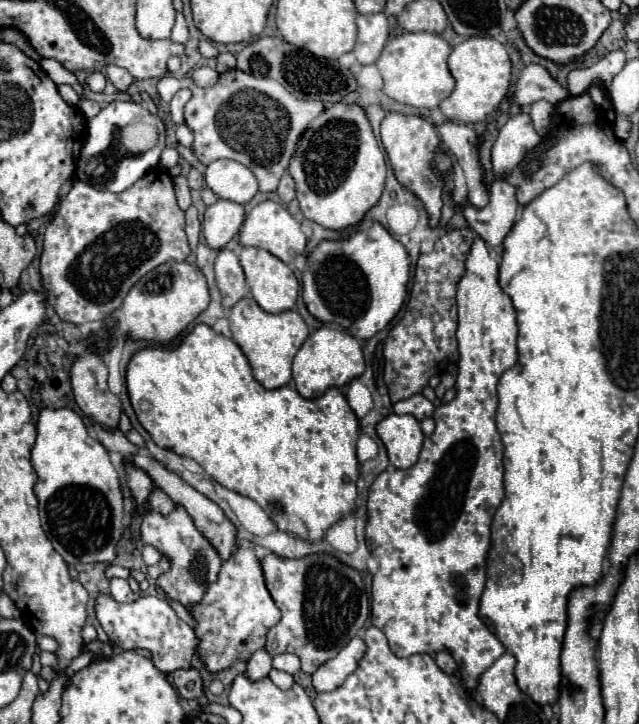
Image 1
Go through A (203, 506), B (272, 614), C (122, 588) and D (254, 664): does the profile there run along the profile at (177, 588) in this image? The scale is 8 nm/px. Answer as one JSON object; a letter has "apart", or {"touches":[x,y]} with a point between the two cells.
{"A":{"touches":[200,531]},"B":{"touches":[207,586]},"C":"apart","D":"apart"}

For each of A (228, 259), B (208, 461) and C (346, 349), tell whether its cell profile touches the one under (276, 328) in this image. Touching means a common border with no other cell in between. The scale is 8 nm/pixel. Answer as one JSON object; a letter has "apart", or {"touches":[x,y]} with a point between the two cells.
{"A":{"touches":[238,301]},"B":{"touches":[251,368]},"C":{"touches":[293,358]}}

